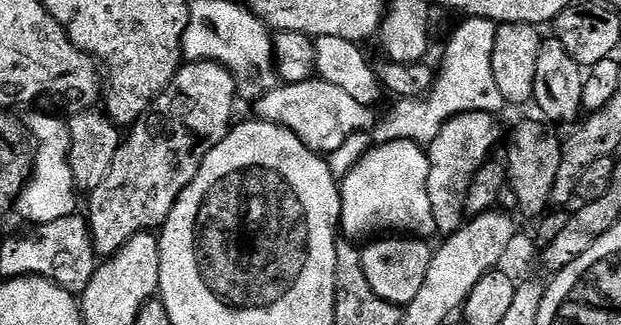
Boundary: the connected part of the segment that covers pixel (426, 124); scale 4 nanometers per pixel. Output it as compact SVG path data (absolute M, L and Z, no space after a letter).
M467 17L453 32L444 52L442 68L439 67L435 81L425 97L398 100L386 119L379 121L378 127L370 131L357 132L340 146L340 150L329 153L328 163L335 178L350 173L360 162L365 152L375 145L387 144L390 141L412 140L416 144L427 146L440 134L444 125L462 113L501 113L506 103L500 86L496 83L492 71L492 53L496 44L498 26L490 19Z

